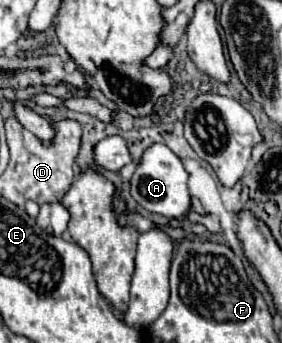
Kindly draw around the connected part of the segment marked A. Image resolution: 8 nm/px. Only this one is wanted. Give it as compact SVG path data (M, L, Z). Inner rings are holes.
M152 144L144 150L132 174L130 194L148 212L156 212L166 218L182 218L190 210L190 192L186 180L188 180L188 172L184 170L182 160L166 144Z

